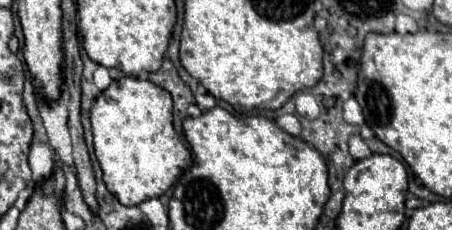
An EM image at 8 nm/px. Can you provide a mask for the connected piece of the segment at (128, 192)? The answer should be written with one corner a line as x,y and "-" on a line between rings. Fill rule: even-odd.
123,75
121,79
111,81
111,85
105,91
101,91
101,95
95,99
91,107
95,155
103,169
103,181
107,189
123,205
139,205
145,199
163,195
175,183
175,179
191,165
191,153
173,129
171,111
173,111
173,99
169,91
151,81
141,81
131,75

